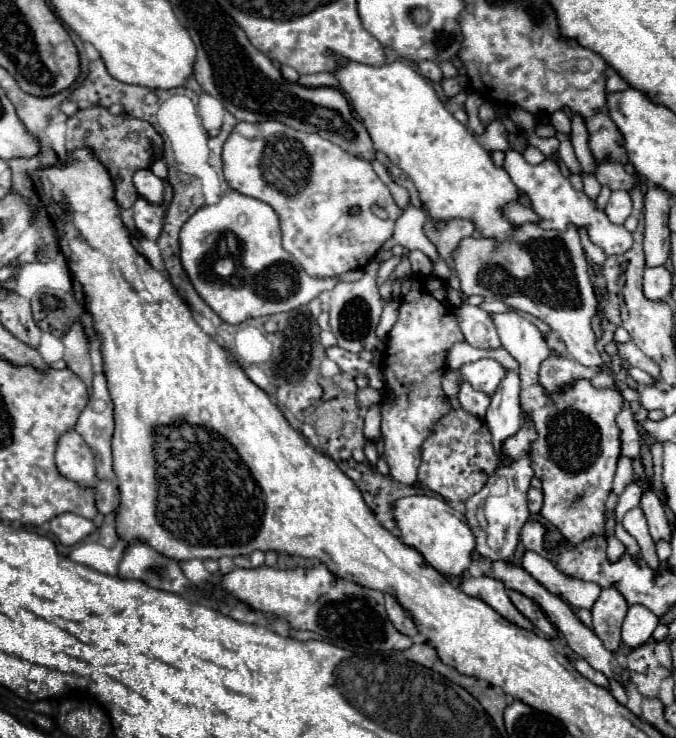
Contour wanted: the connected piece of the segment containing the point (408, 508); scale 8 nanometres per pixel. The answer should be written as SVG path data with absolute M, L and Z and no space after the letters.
M406 496L392 504L392 514L400 530L402 542L416 548L424 560L442 574L460 576L470 566L470 554L474 550L474 534L462 512L456 512L440 496Z

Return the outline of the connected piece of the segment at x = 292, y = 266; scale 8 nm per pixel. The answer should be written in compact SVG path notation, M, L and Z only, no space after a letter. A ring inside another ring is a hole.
M230 190L218 204L204 206L180 232L180 258L202 300L228 324L246 318L268 316L308 304L324 290L332 290L338 278L312 278L300 262L282 248L276 212L250 196Z

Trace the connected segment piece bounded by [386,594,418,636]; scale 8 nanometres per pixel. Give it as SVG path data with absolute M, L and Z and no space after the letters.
M386 594L386 612L388 612L388 618L394 622L396 630L404 632L406 636L416 636L416 626L414 622L408 618L408 614L402 610L402 606L398 604L398 600L392 596L392 594Z

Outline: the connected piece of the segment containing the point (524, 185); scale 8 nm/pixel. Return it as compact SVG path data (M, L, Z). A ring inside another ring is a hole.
M508 150L504 158L504 170L510 174L516 188L528 196L532 210L538 214L538 226L544 230L566 230L568 226L586 228L590 240L600 246L608 256L612 254L624 254L632 246L632 234L624 226L616 226L608 220L608 216L596 208L596 202L586 196L582 190L574 190L570 180L558 170L558 164L554 160L544 160L542 164L528 164L522 154Z

